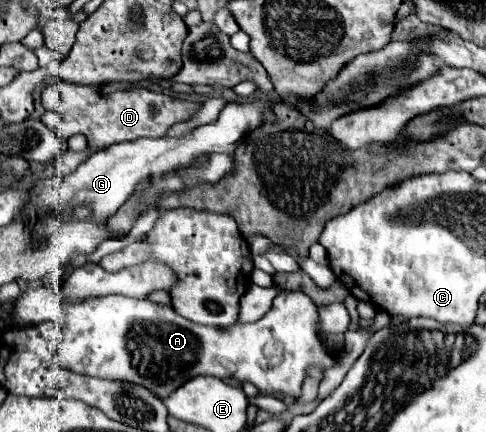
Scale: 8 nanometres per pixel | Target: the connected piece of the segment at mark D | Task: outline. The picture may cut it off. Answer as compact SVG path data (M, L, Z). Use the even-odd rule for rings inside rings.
M57 80L43 90L43 106L47 110L55 110L61 116L61 124L57 128L57 134L61 138L83 134L95 148L107 148L115 142L133 141L137 138L161 138L167 134L169 126L187 120L199 108L193 102L155 94L147 88L115 92L105 98L99 96L91 86L77 86L63 80Z

